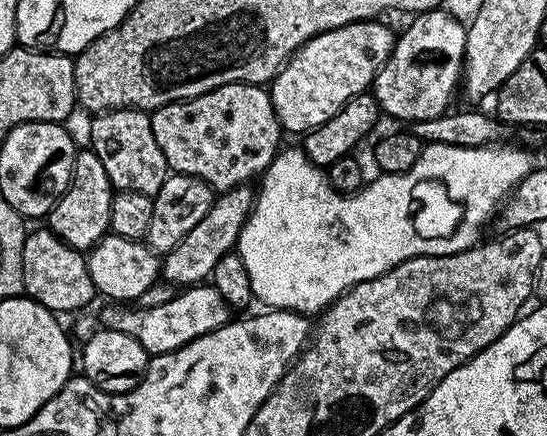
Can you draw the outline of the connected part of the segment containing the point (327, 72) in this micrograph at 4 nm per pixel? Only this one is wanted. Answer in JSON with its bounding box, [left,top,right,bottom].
[268,21,395,133]

